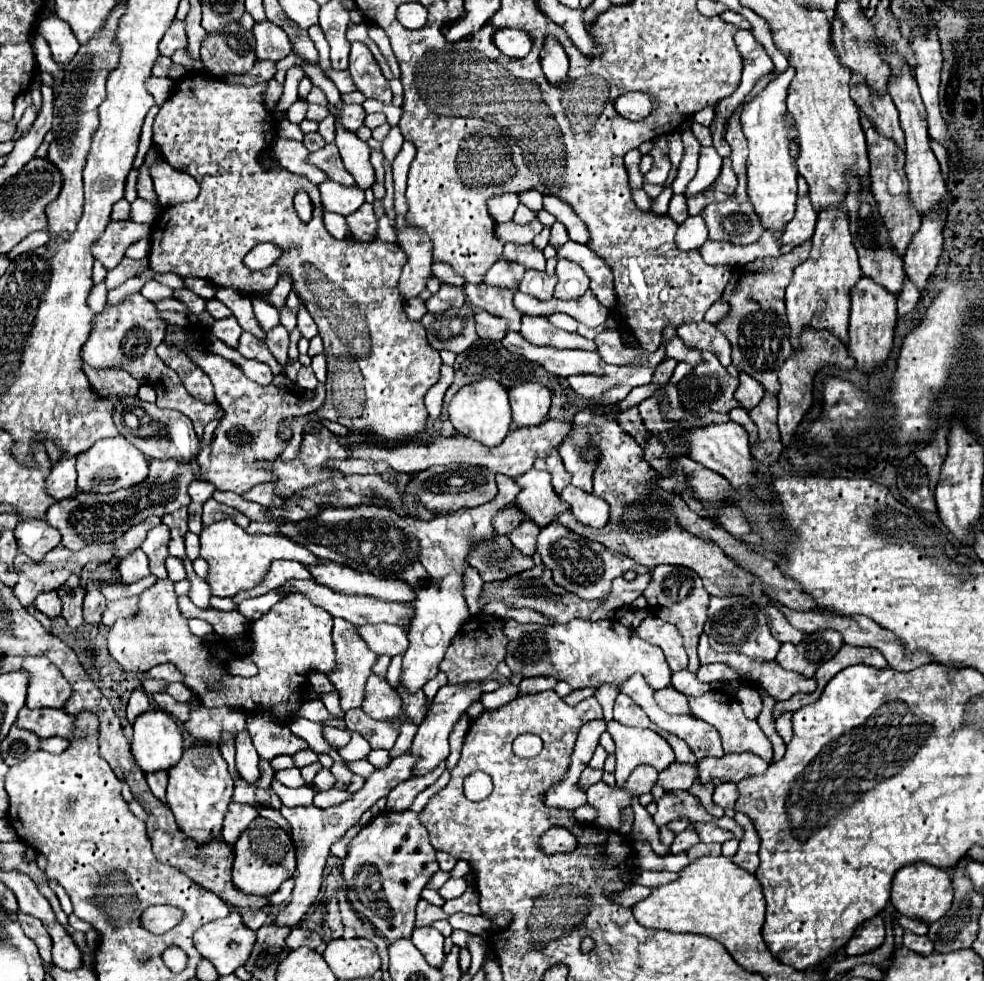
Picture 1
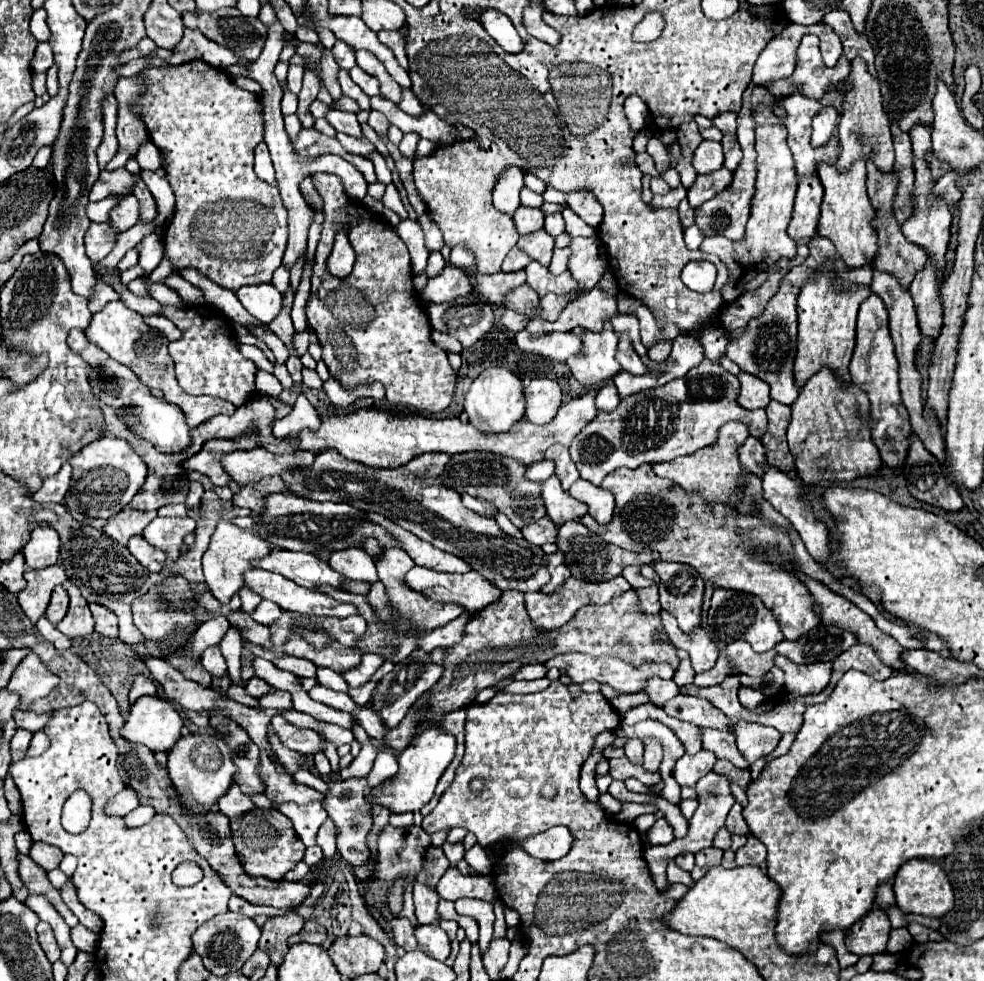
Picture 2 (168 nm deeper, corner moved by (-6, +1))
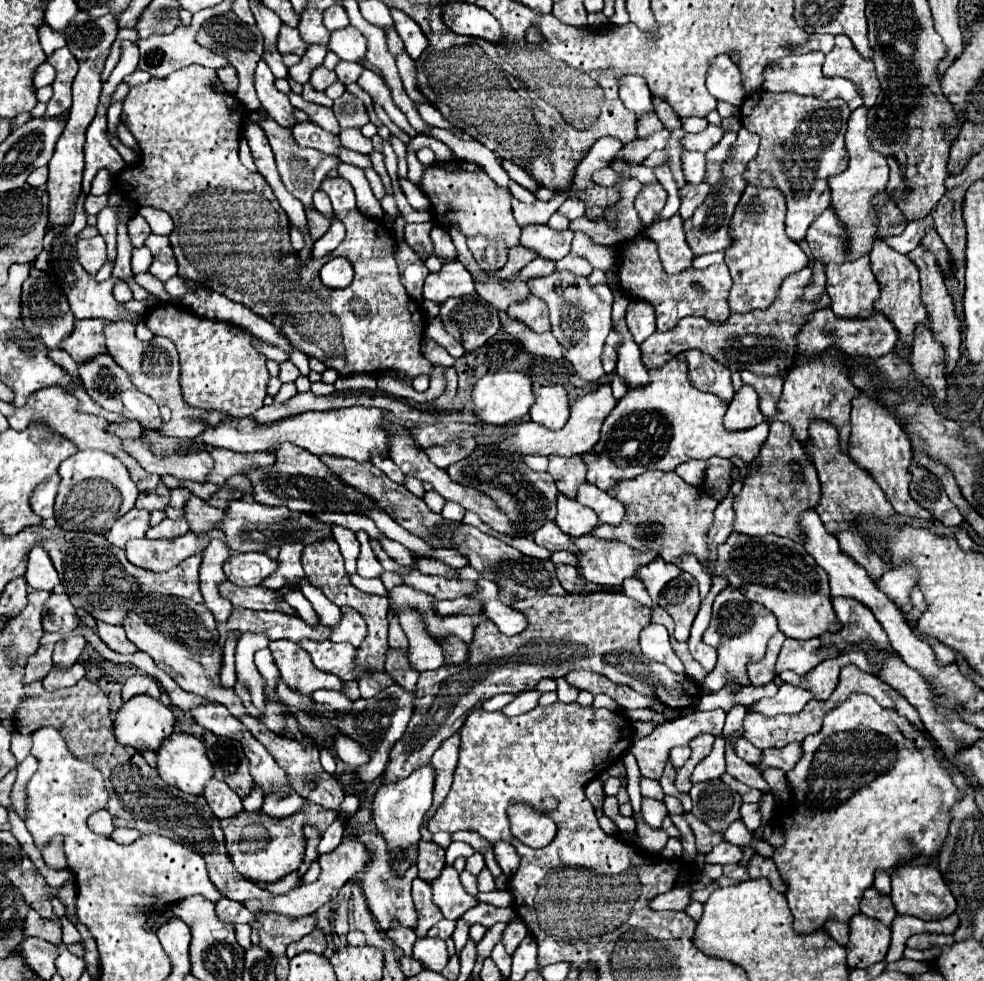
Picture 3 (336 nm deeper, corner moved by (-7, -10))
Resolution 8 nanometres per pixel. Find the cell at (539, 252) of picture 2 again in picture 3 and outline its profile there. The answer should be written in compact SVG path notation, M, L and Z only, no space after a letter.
M529 225L521 231L521 245L549 261L559 261L569 253L573 233L553 231L547 225Z

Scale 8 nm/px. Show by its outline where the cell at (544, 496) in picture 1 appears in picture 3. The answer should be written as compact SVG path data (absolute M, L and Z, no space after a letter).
M563 495L557 497L557 525L563 533L571 537L589 535L593 527L599 525L599 519L593 509L579 505L575 499L567 499Z

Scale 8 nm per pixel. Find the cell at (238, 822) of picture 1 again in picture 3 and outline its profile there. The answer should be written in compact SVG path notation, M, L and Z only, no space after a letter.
M211 779L211 781L207 783L205 799L207 799L211 811L213 811L219 819L229 819L229 817L235 817L237 813L243 811L241 797L237 797L235 791L231 791L227 783L217 781L217 779Z

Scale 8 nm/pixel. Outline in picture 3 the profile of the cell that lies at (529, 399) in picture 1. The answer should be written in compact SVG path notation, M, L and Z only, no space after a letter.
M549 385L535 389L535 403L529 415L531 421L551 431L559 431L569 417L569 401L563 385Z

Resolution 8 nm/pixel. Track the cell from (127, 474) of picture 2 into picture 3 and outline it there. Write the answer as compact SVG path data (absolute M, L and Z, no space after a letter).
M79 451L59 467L61 485L55 501L57 525L67 531L93 531L103 535L113 523L135 507L139 489L119 457L105 451Z

